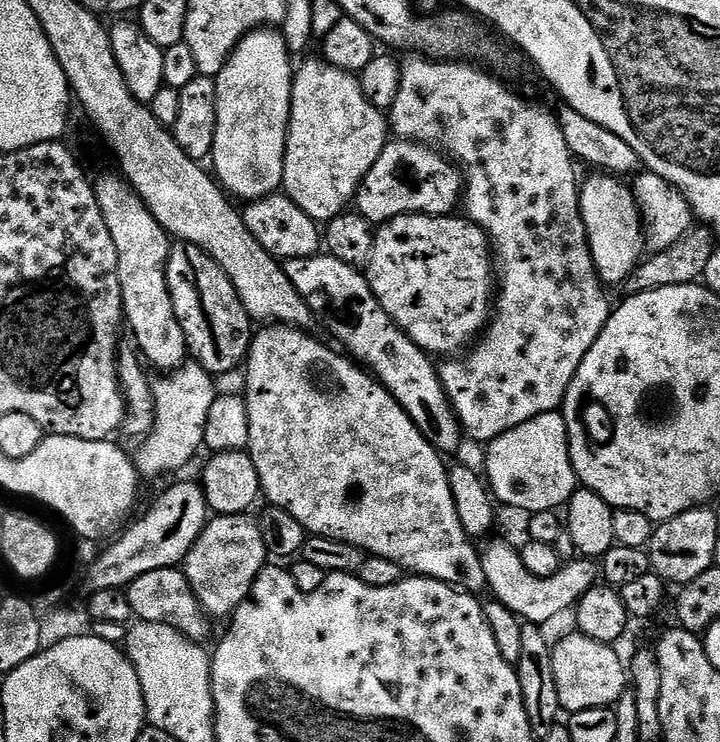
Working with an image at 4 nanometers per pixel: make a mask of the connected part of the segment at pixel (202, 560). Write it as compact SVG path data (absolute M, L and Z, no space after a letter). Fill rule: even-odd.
M248 514L213 515L182 565L184 577L190 582L196 601L209 617L231 617L250 594L260 571L266 567L269 554L259 523L250 517Z

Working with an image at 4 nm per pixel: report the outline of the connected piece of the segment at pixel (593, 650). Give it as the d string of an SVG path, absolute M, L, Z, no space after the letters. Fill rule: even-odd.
M583 634L564 636L550 648L554 686L558 702L565 713L571 714L595 708L612 708L626 695L630 676L626 664L620 661L615 647L603 644Z

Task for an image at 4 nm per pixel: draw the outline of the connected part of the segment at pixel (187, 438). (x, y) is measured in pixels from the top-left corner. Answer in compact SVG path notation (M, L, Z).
M185 362L179 368L169 371L168 376L160 385L154 388L154 411L152 416L152 429L144 440L144 445L134 452L134 463L137 473L141 477L164 476L167 472L176 472L184 468L196 456L196 451L204 448L204 431L206 430L206 414L210 406L214 406L217 398L216 380L211 372L195 362Z

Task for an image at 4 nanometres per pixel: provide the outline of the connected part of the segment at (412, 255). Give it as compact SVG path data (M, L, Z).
M413 214L399 216L379 225L374 232L372 252L366 265L368 284L382 310L400 327L401 332L405 332L429 354L459 353L456 351L480 326L485 325L484 314L488 310L488 256L476 241L477 233L467 223L459 224L450 217L448 214Z

